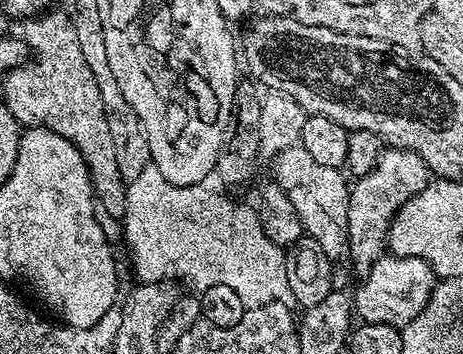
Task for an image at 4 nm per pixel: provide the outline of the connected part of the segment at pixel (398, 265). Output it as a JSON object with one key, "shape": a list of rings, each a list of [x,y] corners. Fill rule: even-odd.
{"shape":[[[394,255],[380,257],[360,281],[363,282],[356,287],[355,297],[353,293],[354,316],[369,325],[396,327],[409,324],[424,309],[437,284],[435,272],[431,270],[429,263],[420,261],[417,257]]]}

